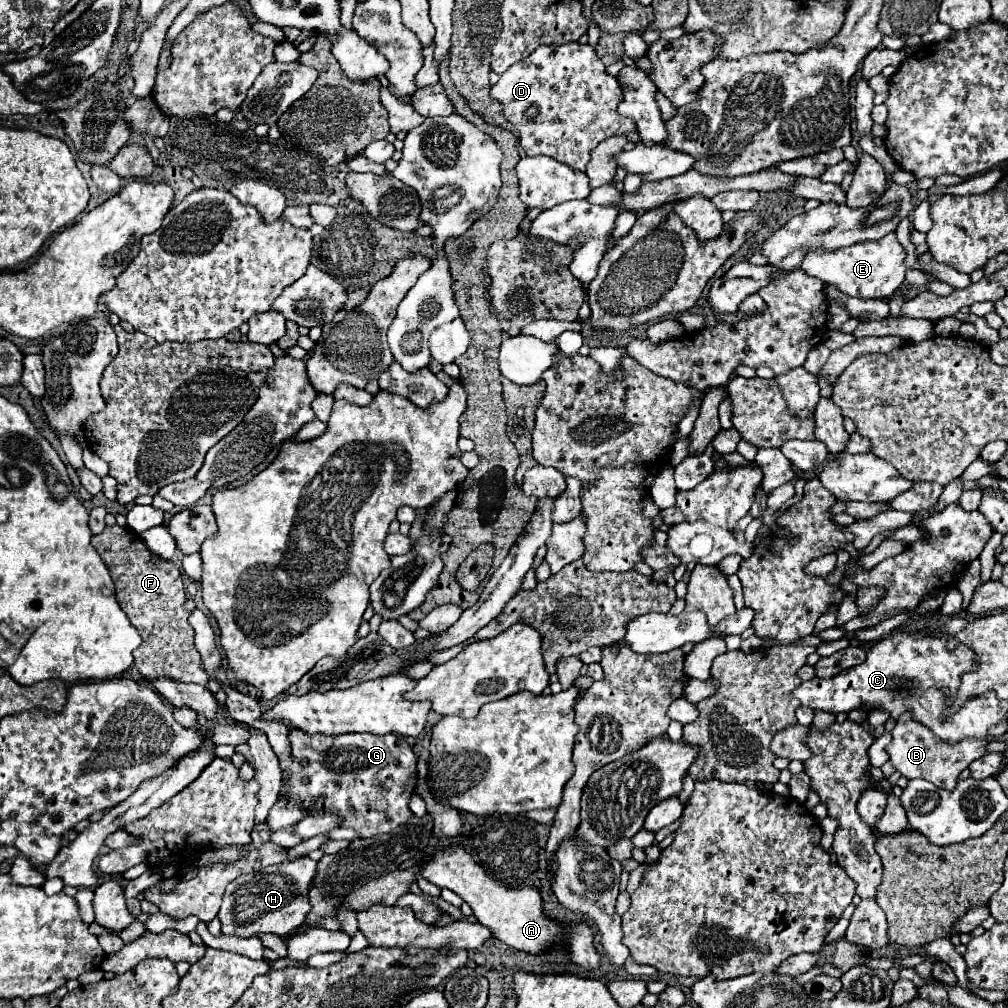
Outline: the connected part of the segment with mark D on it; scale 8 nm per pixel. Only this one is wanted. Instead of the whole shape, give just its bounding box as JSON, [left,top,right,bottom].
[490,43,636,171]

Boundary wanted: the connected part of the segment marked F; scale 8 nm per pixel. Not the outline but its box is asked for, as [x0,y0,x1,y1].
[92,515,210,685]

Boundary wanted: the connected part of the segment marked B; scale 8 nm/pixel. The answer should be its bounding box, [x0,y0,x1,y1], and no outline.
[886,713,1006,791]

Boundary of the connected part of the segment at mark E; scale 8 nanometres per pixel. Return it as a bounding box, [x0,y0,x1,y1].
[796,233,906,299]

